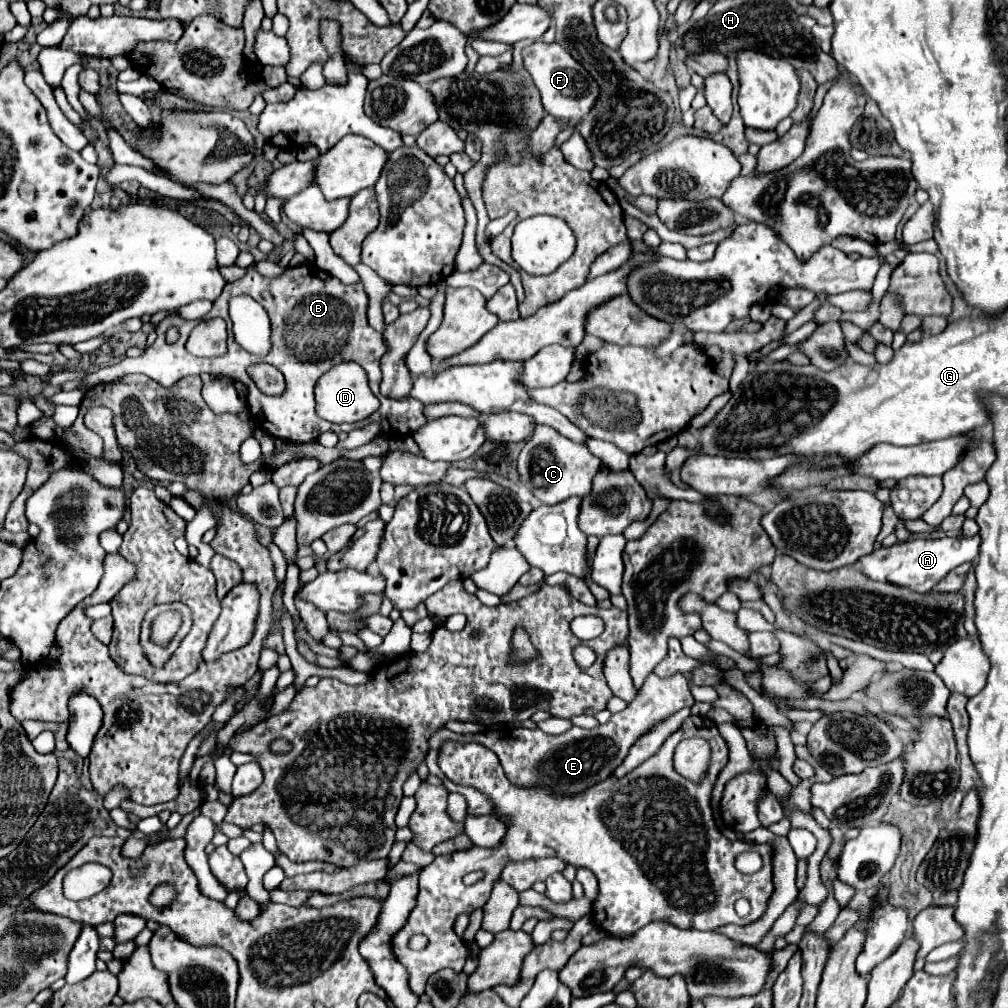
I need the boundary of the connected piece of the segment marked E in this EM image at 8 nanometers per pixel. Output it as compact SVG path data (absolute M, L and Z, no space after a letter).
M681 672L669 676L669 678L659 678L657 674L649 674L641 692L637 698L627 704L627 708L619 714L613 714L607 724L601 724L595 730L583 730L573 726L565 734L551 736L541 732L539 728L535 730L525 730L525 728L497 728L497 730L485 730L477 734L455 734L447 728L439 728L435 736L429 738L429 752L427 752L427 766L429 772L435 774L447 792L459 792L467 800L467 814L471 816L483 816L491 814L491 800L485 800L481 792L475 792L473 788L459 788L451 784L439 770L435 756L437 748L441 746L443 740L463 740L463 742L481 742L489 750L493 750L505 770L505 776L519 784L519 786L531 786L533 782L547 784L551 790L557 792L581 792L583 788L589 788L591 784L597 784L599 780L605 780L613 770L617 768L619 762L623 762L623 756L627 756L627 750L631 744L651 728L651 724L657 724L659 720L665 720L667 716L675 714L679 708L693 706L693 696L689 692L689 678Z

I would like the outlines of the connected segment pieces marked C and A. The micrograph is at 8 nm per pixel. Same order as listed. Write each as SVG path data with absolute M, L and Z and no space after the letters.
M535 426L531 440L525 442L517 460L519 478L525 480L529 492L541 504L559 504L571 496L589 496L593 478L601 472L601 462L587 450L585 444L575 444L565 436L559 436L549 426Z
M979 536L973 538L939 538L939 540L909 540L891 548L875 548L857 562L857 568L871 580L905 586L915 592L929 592L949 570L963 562L975 560L979 554Z

